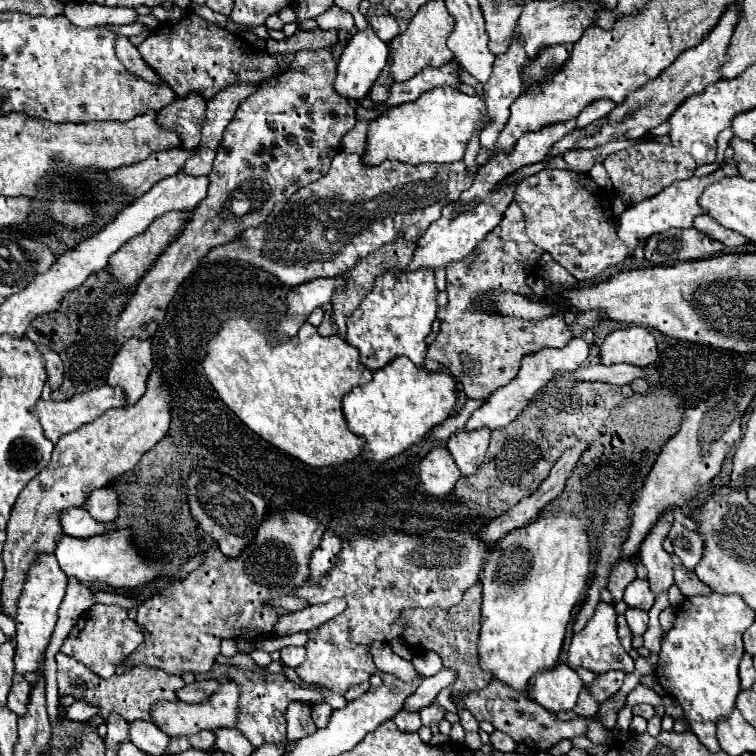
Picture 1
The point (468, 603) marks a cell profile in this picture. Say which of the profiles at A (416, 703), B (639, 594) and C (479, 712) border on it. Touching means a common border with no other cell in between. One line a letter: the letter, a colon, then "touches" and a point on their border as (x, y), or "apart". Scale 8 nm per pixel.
A: touches (452, 670)
B: apart
C: touches (474, 690)

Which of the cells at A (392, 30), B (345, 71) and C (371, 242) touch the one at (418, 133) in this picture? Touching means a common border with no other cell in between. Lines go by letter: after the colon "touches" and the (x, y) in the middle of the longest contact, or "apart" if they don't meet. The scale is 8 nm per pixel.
A: apart
B: apart
C: touches (407, 162)

